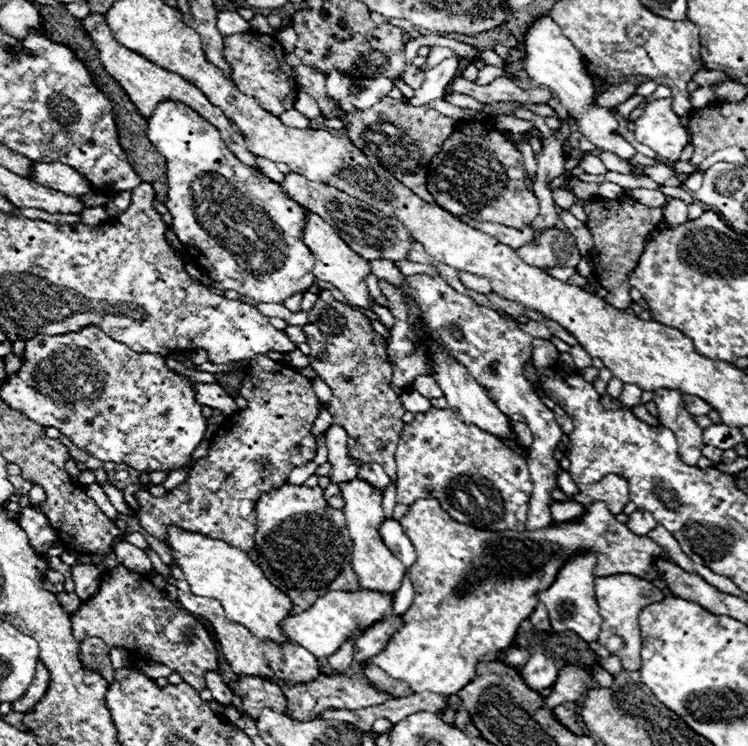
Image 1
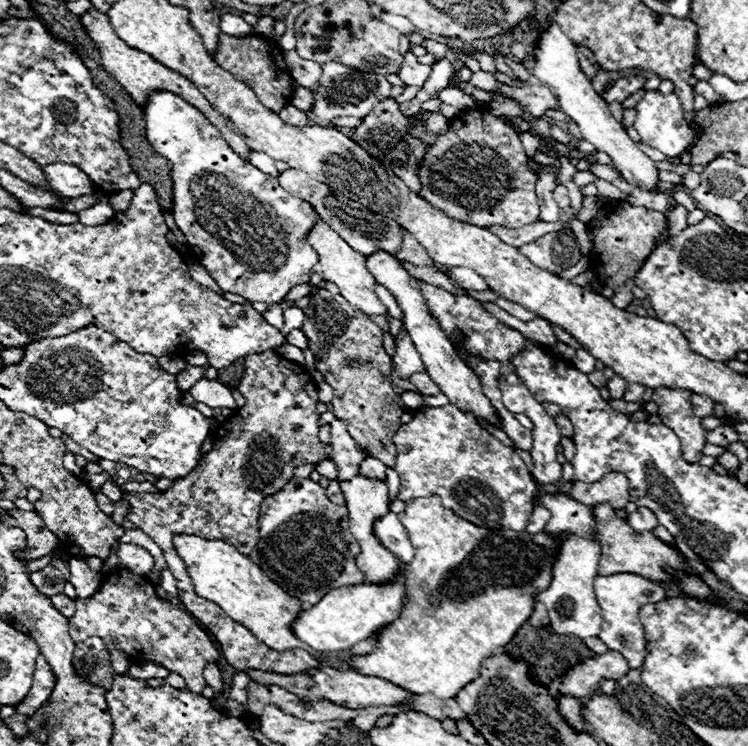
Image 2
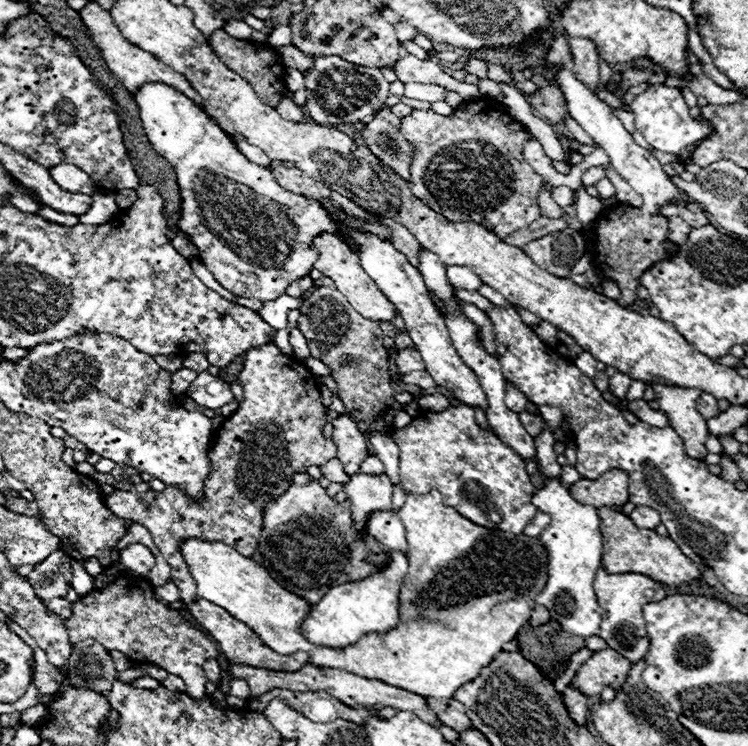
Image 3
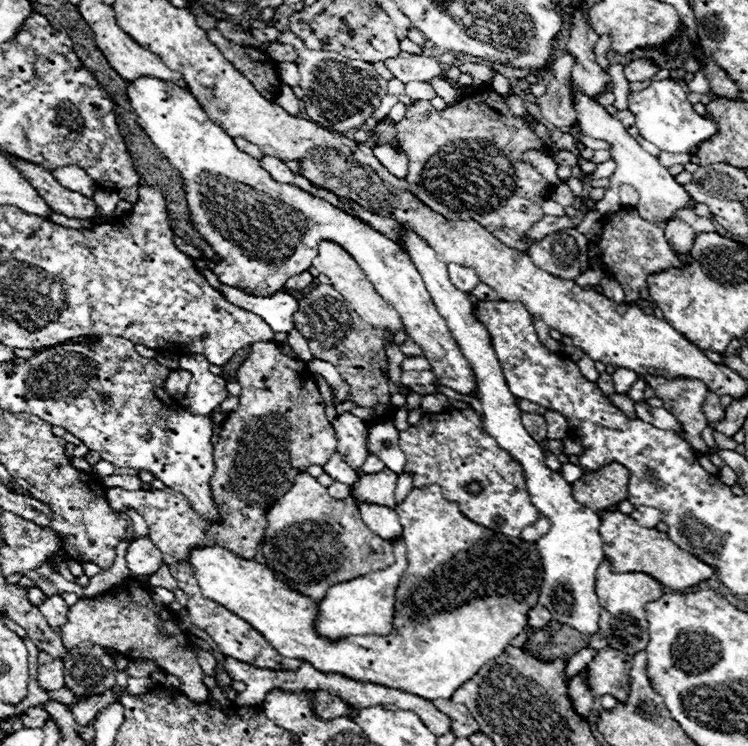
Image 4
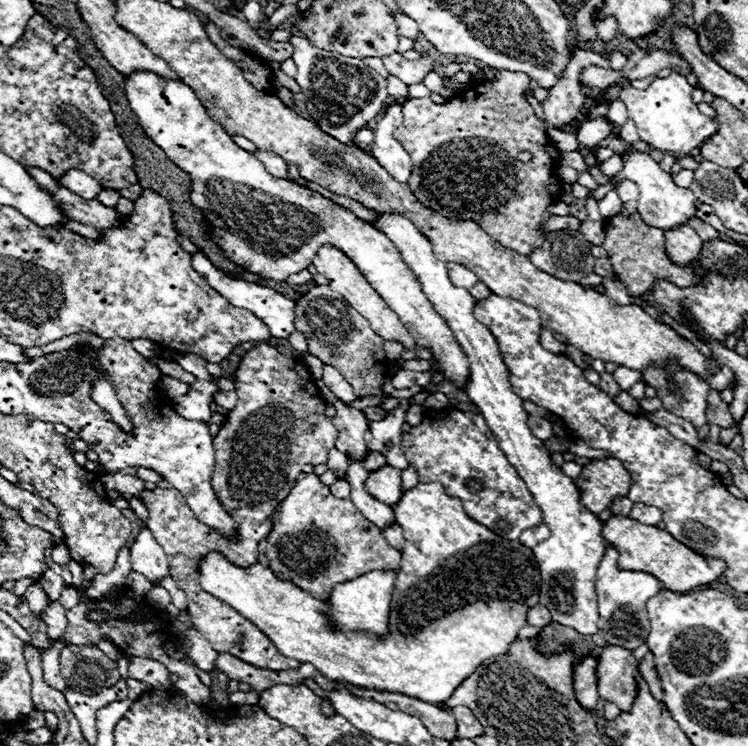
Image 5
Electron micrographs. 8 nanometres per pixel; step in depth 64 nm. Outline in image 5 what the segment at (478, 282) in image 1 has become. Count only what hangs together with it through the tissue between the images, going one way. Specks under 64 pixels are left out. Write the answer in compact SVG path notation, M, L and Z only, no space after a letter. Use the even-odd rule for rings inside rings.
M448 262L446 266L448 266L448 276L450 276L450 280L452 280L452 284L454 284L454 286L470 290L470 288L472 288L472 286L478 282L478 276L476 276L472 270L464 268L462 264Z

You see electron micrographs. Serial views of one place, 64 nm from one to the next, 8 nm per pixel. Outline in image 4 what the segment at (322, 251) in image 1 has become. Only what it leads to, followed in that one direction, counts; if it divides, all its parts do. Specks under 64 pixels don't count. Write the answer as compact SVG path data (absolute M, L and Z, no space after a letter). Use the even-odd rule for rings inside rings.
M322 240L322 242L318 244L318 258L314 260L314 268L316 268L320 274L324 274L324 276L330 278L334 290L338 290L338 292L350 302L350 306L362 316L362 320L366 320L366 322L374 324L376 328L382 328L382 330L388 328L390 332L396 332L396 330L402 326L402 320L400 320L398 312L374 290L372 282L370 282L370 280L366 278L366 274L360 270L360 266L356 264L356 260L354 260L340 244L336 244L336 242L332 242L332 240Z

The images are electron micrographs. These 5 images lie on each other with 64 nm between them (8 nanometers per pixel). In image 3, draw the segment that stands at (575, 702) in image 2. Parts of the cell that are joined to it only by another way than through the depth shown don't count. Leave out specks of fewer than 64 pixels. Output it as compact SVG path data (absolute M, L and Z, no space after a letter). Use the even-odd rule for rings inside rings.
M566 688L562 692L562 702L570 714L570 718L578 724L578 726L584 726L586 724L586 712L588 712L588 698L584 694L580 694L578 690L574 688Z

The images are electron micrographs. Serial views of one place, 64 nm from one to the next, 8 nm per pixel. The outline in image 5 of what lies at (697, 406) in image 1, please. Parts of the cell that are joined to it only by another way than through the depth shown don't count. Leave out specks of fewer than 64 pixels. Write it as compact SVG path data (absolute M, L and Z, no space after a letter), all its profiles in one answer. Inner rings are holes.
M710 390L706 402L708 402L708 406L706 406L708 424L718 424L718 426L722 426L722 428L726 428L726 426L732 424L732 416L730 416L730 412L728 412L728 404L722 402L720 392Z

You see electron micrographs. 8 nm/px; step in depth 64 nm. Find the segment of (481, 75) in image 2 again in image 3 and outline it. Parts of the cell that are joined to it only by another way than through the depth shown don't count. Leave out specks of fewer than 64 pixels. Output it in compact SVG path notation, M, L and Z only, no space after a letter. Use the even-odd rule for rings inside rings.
M472 74L466 76L466 82L476 84L480 88L482 96L488 96L488 98L494 98L496 102L502 102L502 90L498 88L498 82L490 80L490 78L478 78L478 76L472 76Z

